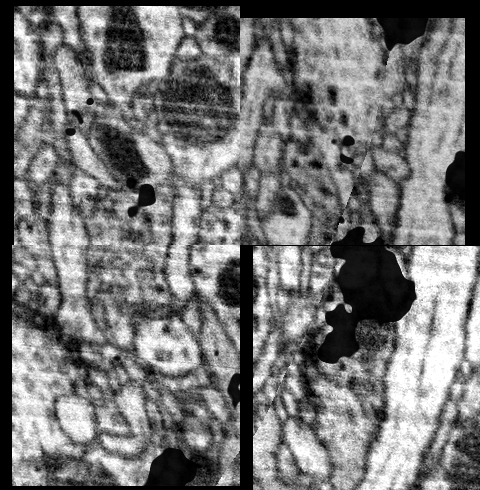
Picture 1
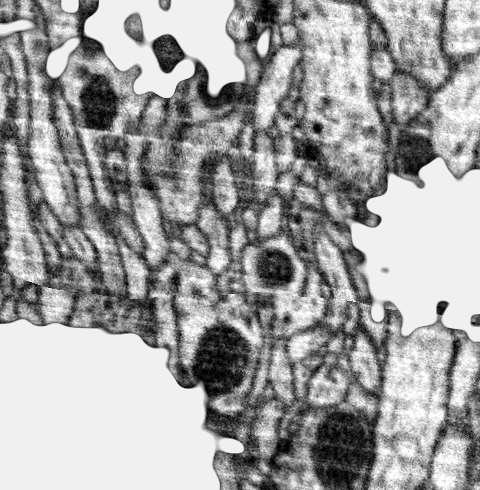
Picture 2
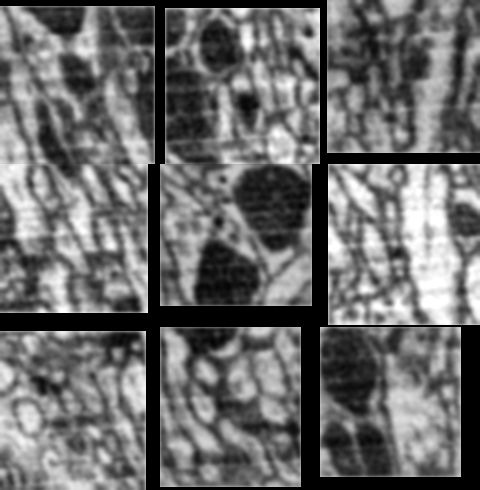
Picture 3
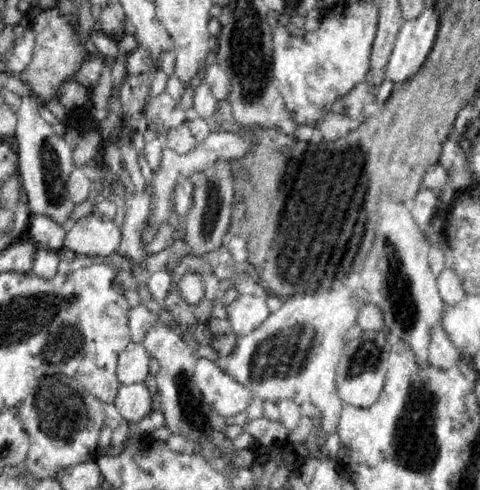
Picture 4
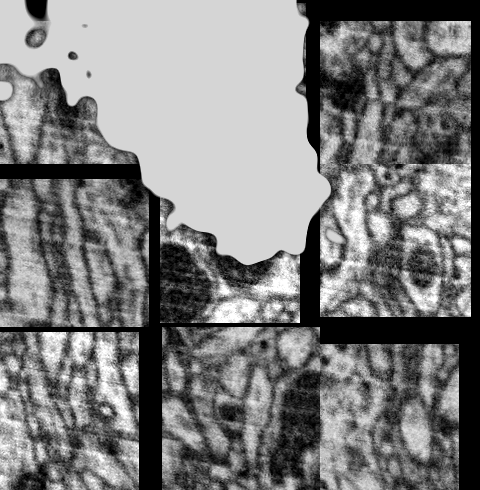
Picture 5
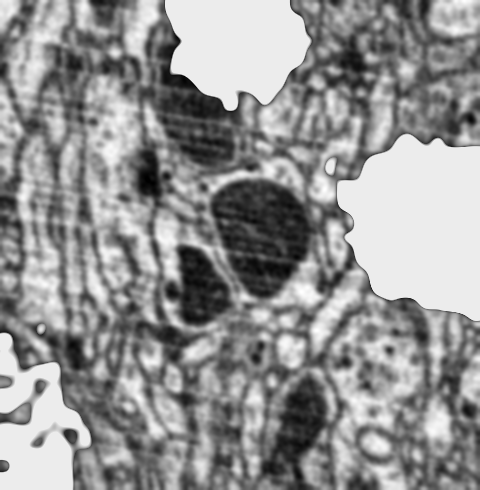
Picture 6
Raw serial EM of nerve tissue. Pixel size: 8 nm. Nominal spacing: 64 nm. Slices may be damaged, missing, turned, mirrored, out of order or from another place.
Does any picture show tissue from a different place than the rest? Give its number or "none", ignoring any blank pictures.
4

